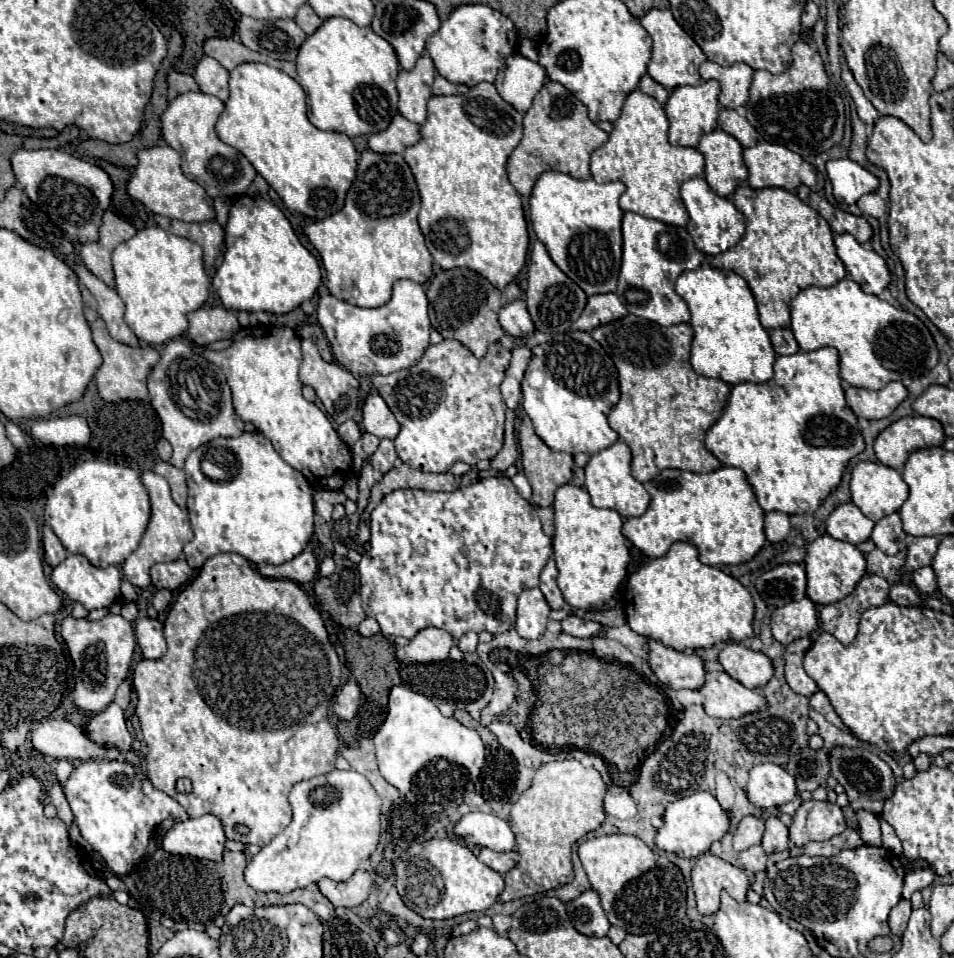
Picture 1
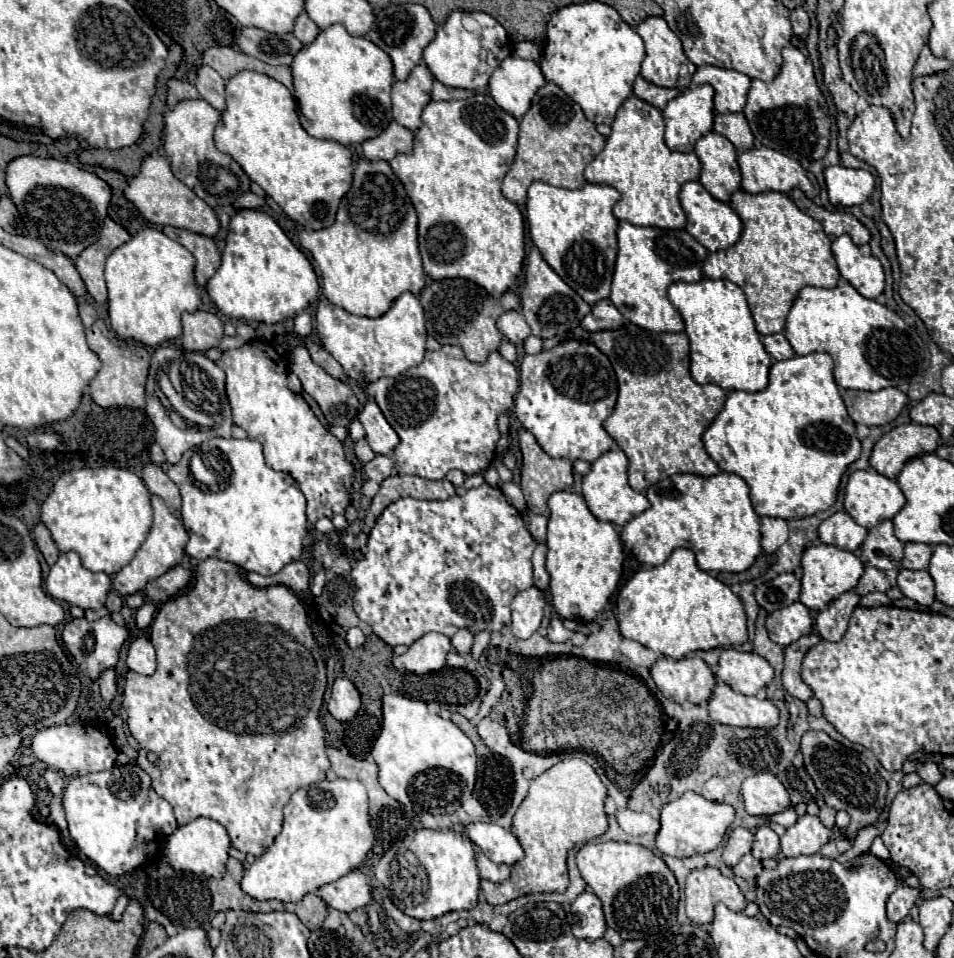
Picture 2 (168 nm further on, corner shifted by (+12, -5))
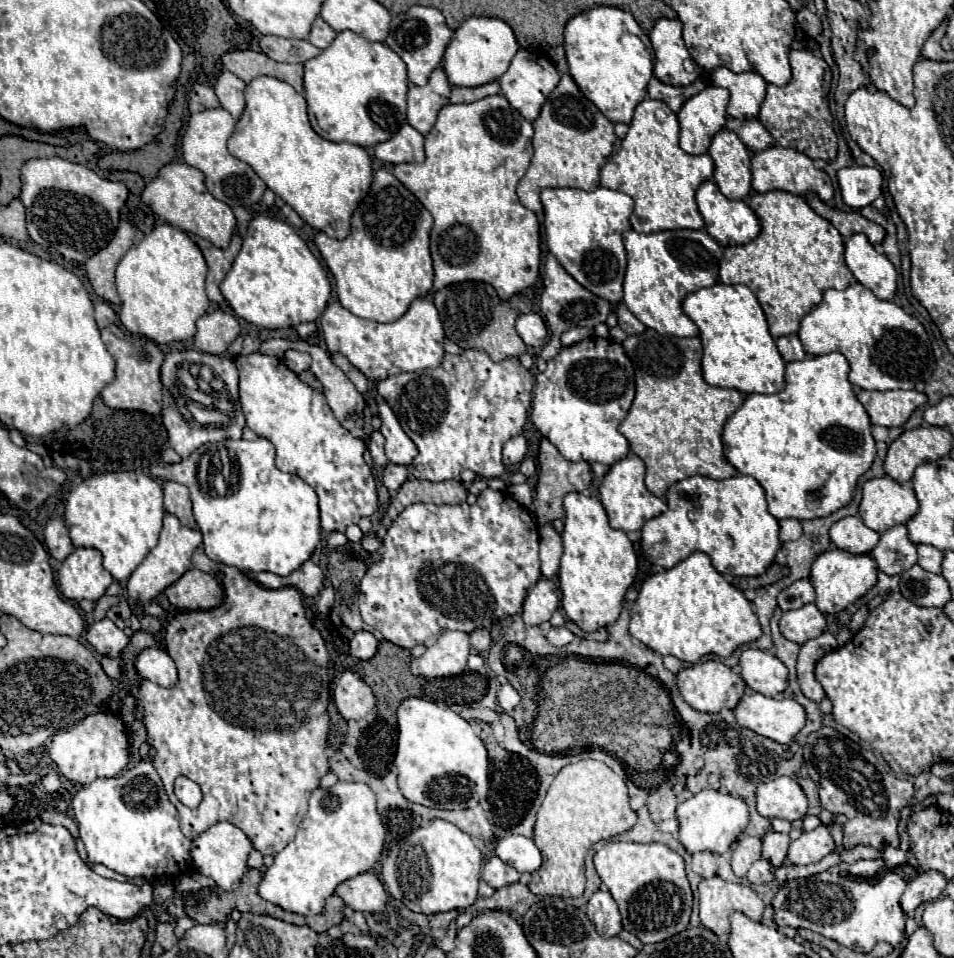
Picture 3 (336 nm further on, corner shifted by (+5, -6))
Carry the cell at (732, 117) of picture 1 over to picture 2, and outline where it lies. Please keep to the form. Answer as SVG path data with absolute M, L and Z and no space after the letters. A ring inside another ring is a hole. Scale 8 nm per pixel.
M718 113L714 117L714 129L712 131L724 135L736 147L738 153L750 149L752 141L754 141L752 131L750 131L742 113L722 113L722 115Z

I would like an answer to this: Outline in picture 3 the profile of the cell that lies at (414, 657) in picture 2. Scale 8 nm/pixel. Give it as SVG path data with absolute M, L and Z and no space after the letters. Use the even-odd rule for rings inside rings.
M443 632L427 652L411 662L411 672L423 678L447 678L467 670L467 656L471 652L469 634Z

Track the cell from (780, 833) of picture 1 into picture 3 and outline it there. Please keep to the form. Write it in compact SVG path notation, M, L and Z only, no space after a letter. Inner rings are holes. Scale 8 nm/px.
M767 832L763 838L763 858L769 860L775 868L781 866L787 858L787 848L789 848L789 834L779 834L779 832Z

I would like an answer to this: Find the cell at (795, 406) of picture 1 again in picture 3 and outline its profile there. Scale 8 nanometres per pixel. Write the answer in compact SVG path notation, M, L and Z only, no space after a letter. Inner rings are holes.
M831 352L823 356L809 356L801 362L789 362L785 374L785 390L765 396L749 394L741 408L727 420L723 430L725 458L737 472L753 476L767 494L769 512L777 518L813 520L823 518L847 506L853 498L859 478L871 468L875 460L875 440L871 436L869 414L857 400L851 382L847 380L849 362L843 354Z

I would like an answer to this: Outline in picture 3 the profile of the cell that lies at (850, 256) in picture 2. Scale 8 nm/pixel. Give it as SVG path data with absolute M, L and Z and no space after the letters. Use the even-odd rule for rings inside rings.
M855 234L845 242L845 262L853 276L881 300L893 300L897 290L895 266L879 254L867 236Z

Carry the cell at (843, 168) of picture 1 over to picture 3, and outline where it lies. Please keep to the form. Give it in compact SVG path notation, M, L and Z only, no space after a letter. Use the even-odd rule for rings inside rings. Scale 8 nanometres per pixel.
M849 166L849 168L841 168L837 172L837 178L843 200L851 208L869 206L873 200L881 196L883 176L877 168Z

